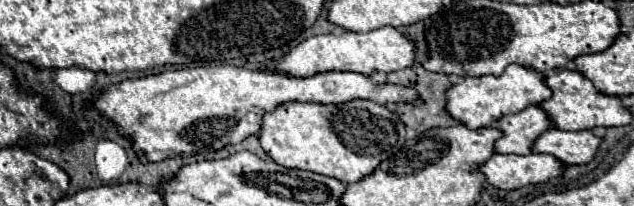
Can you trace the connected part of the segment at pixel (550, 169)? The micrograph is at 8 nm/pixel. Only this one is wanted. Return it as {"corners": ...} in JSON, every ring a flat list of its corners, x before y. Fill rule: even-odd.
{"corners":[[492,154,492,158,486,160,478,170,486,176,486,182,490,186,514,190,560,176,562,164,550,154,528,154,528,156]]}

